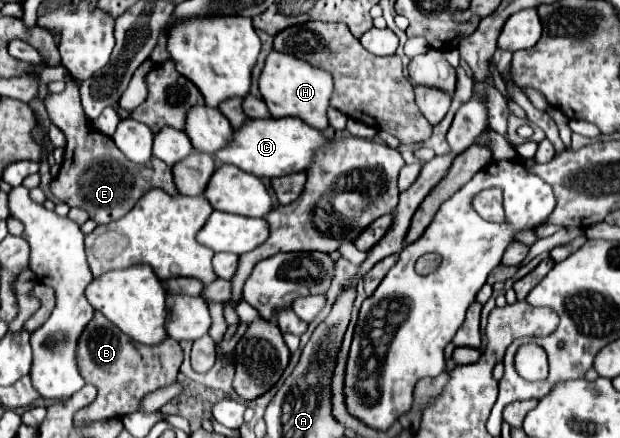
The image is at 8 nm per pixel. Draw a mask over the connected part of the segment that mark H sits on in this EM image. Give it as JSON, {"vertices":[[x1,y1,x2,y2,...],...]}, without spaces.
{"vertices":[[272,50,266,58,266,66,260,74,258,86,260,86,260,94,262,94,264,102,268,104,272,118,296,116,296,118,302,118,304,122,308,122,310,126,314,126,318,130,330,128,326,112,328,112,330,98,334,92,334,80,326,70,314,68,308,62,298,60,290,54,280,54,280,52]]}

